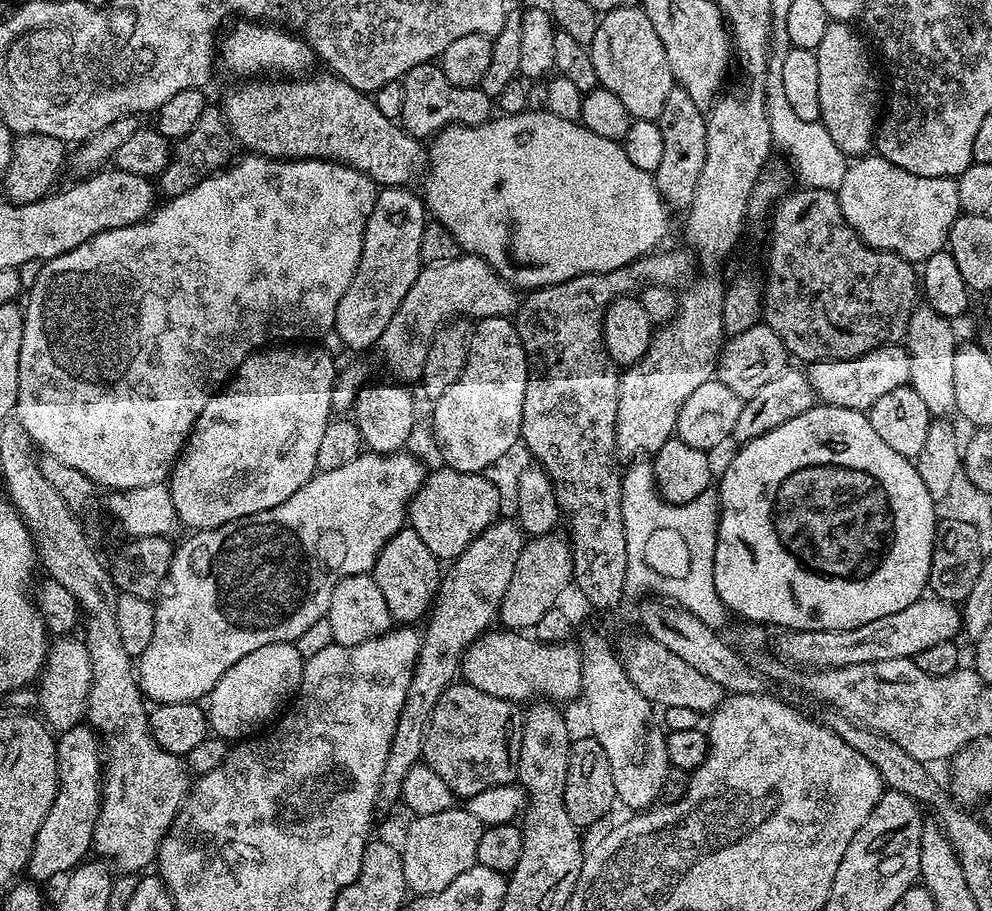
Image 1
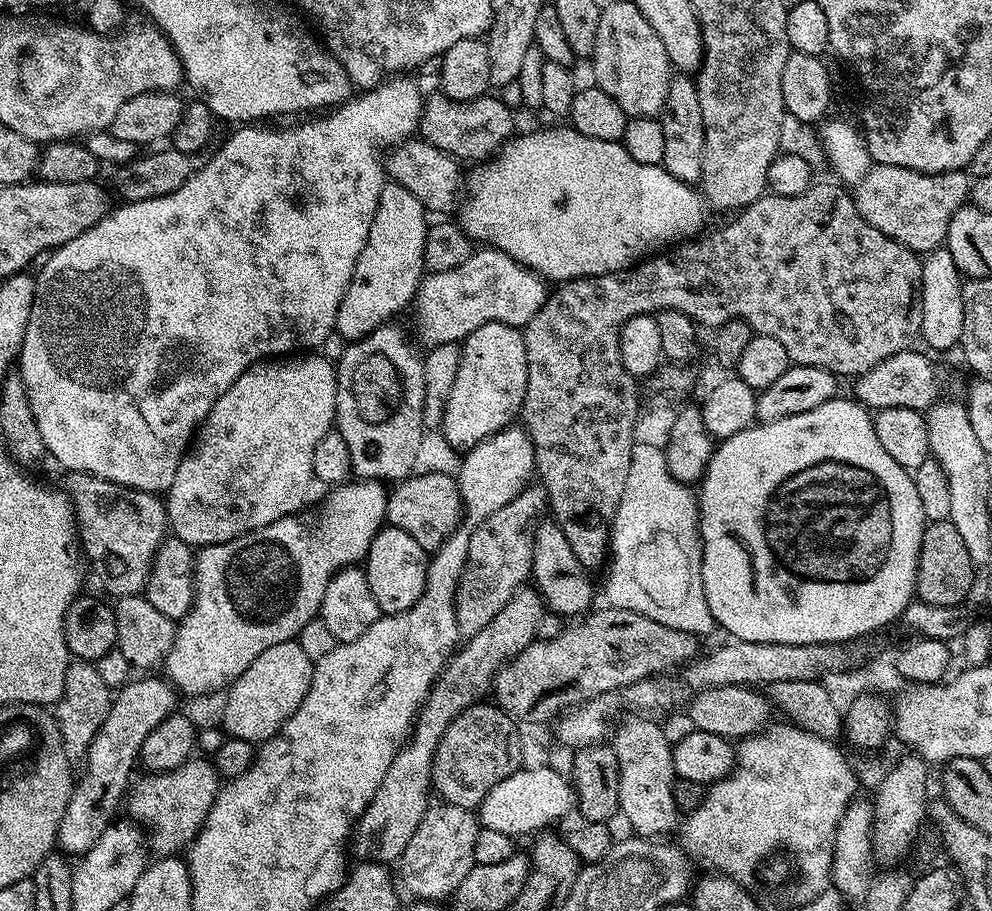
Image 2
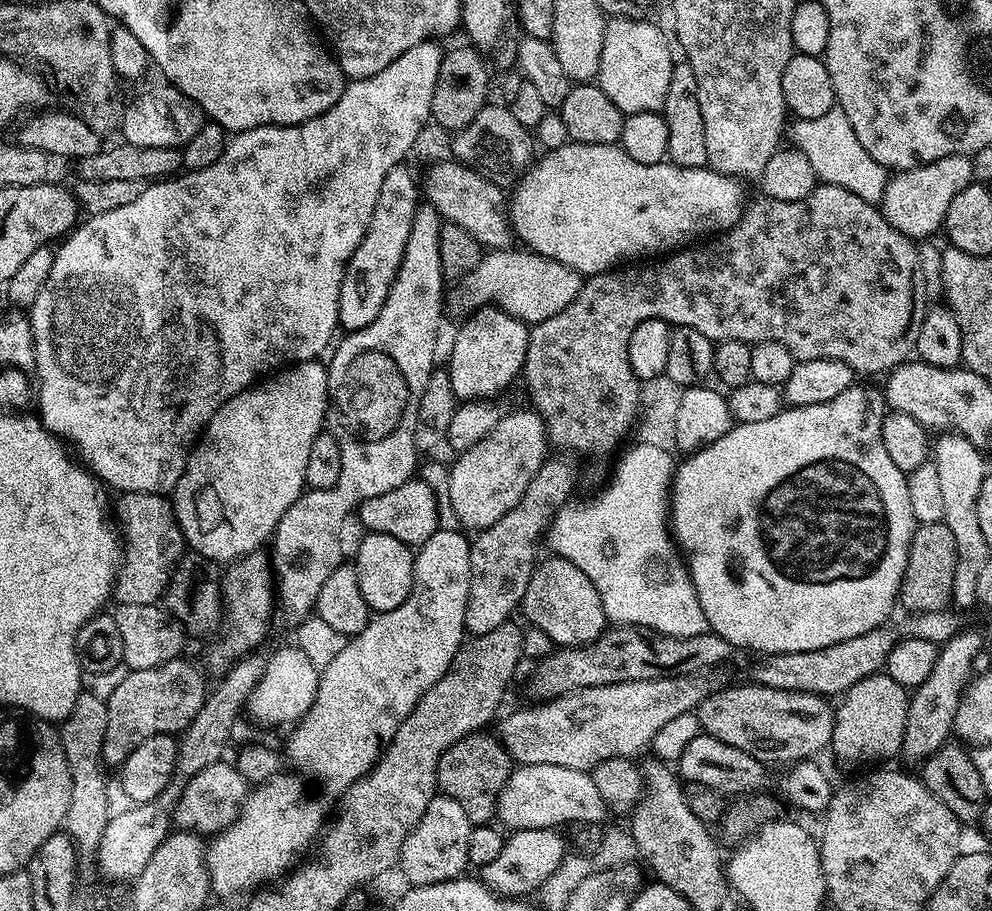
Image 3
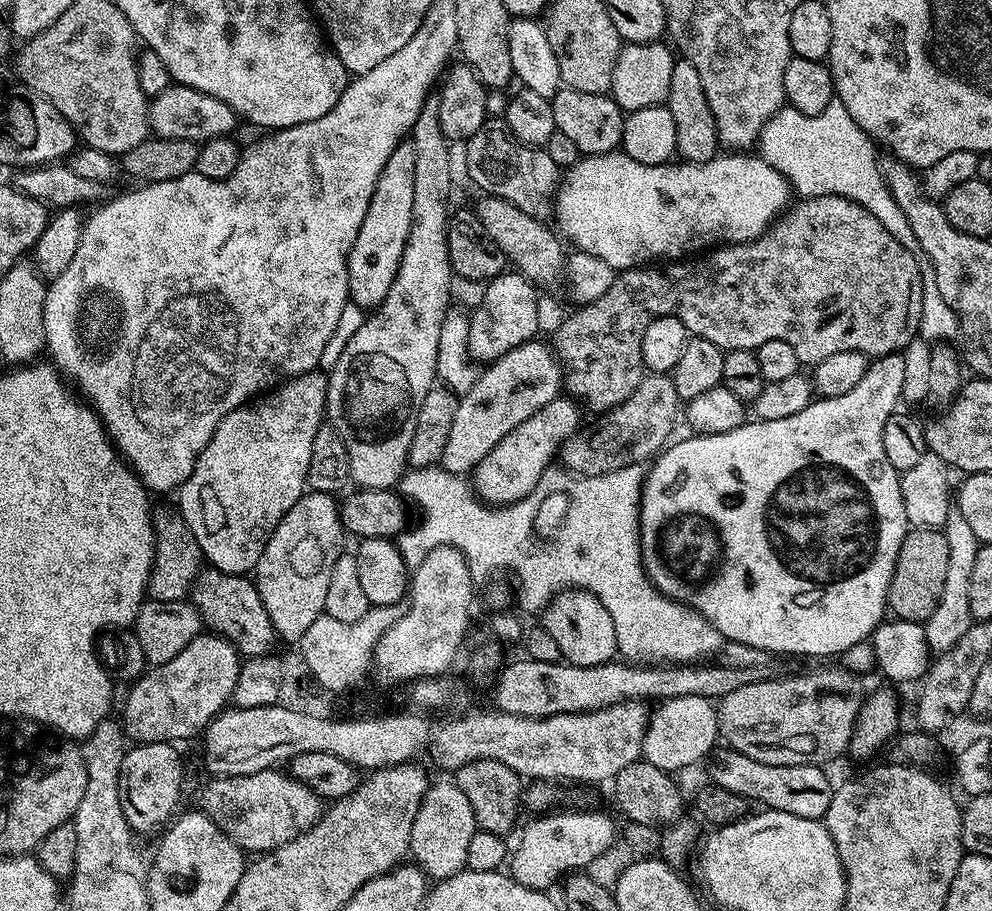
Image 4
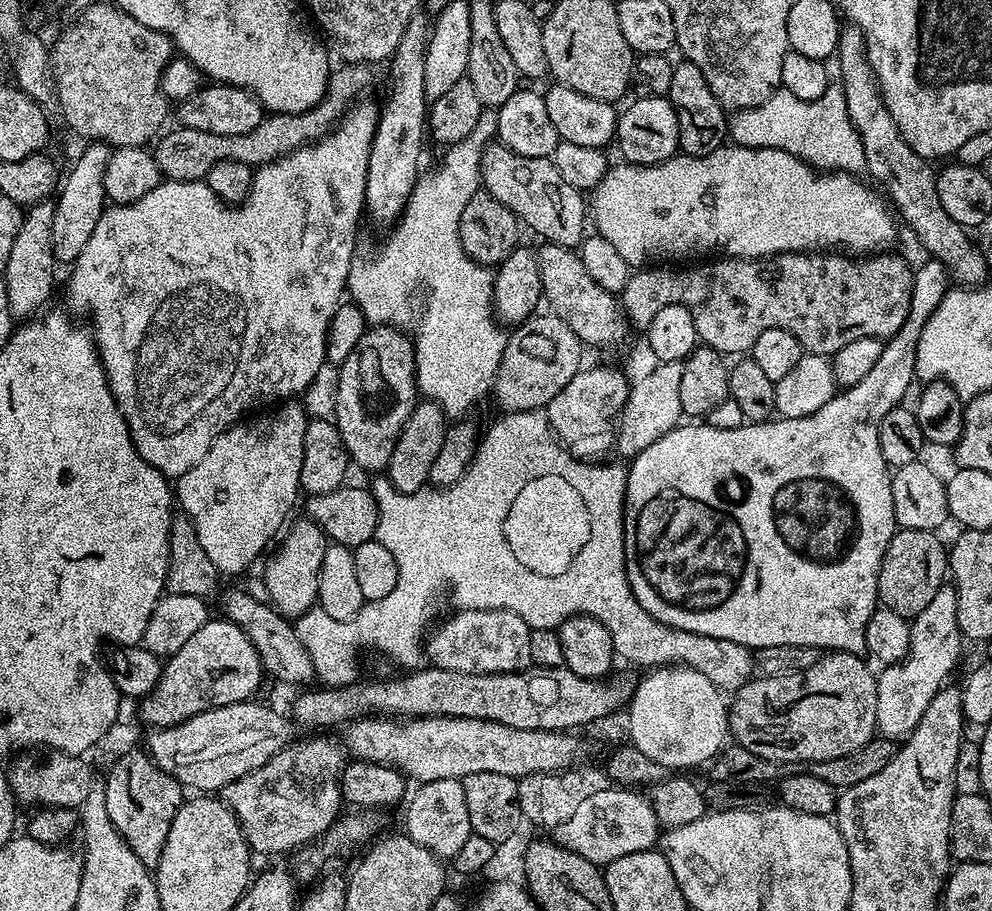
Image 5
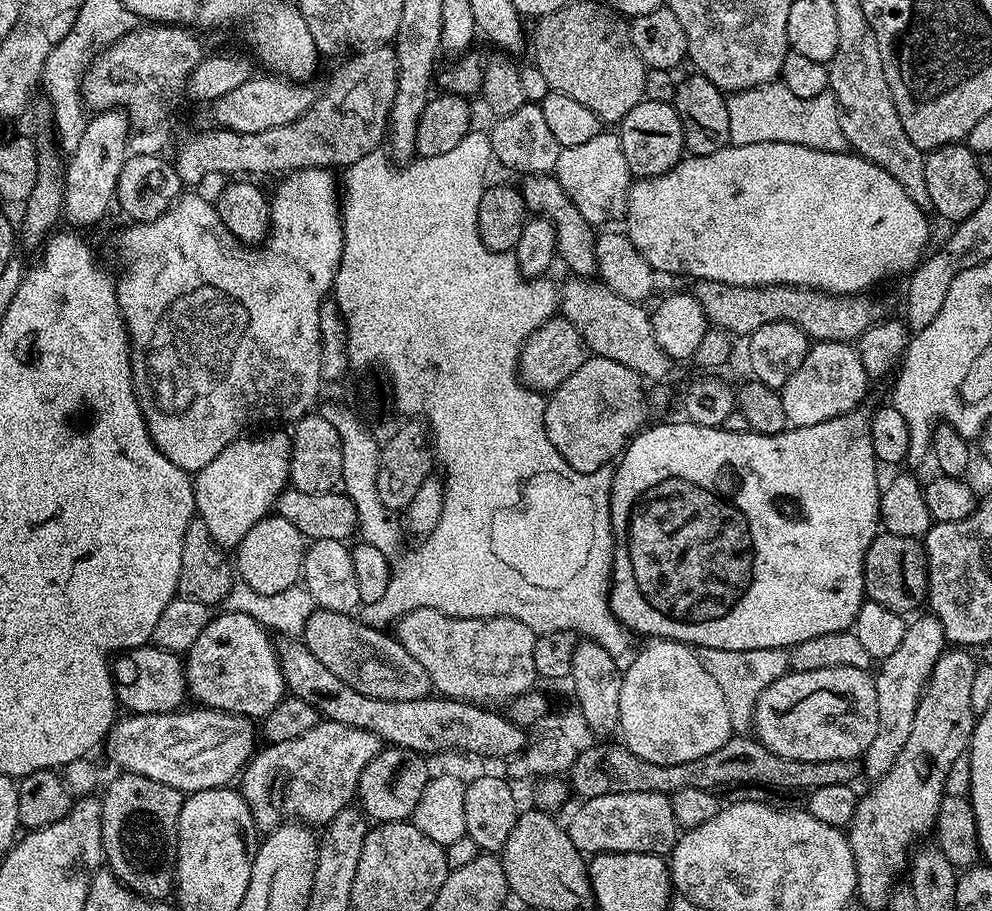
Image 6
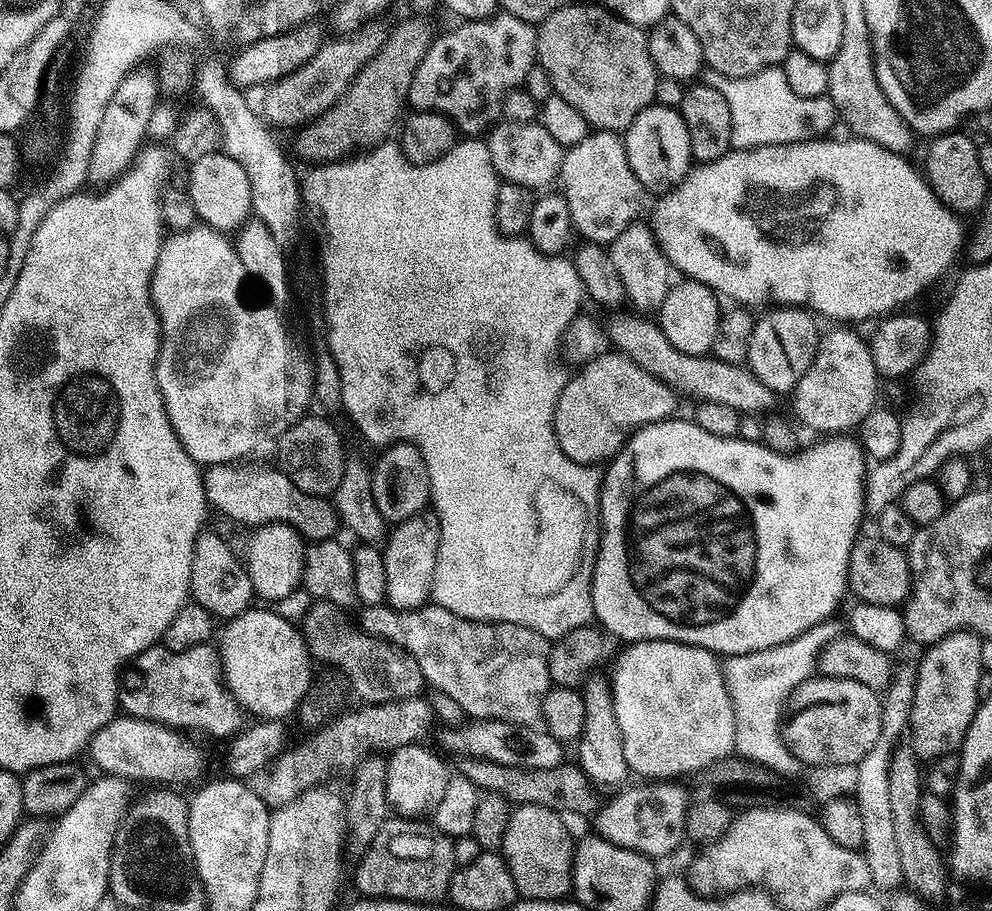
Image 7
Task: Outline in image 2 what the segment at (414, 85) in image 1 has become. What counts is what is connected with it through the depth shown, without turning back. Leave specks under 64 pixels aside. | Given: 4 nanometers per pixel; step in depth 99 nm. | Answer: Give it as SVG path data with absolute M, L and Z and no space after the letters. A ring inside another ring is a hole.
M443 94L435 95L425 99L418 132L425 142L456 157L457 161L483 162L497 155L517 131L516 116L503 105L499 95L485 94L473 100L452 100Z

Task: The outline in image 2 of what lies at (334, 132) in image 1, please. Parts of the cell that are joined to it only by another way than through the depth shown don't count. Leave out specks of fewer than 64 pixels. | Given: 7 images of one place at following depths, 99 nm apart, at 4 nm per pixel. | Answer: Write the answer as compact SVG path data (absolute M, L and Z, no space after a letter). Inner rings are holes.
M409 138L403 144L397 144L386 156L386 176L389 181L414 194L418 202L429 212L448 214L462 200L462 172L456 157L438 150L433 144L428 144L423 138Z

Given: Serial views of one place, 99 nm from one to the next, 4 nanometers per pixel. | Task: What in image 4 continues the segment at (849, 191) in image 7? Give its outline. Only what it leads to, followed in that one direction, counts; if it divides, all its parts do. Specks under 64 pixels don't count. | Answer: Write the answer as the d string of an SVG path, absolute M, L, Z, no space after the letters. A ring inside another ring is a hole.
M617 150L606 154L598 154L597 156L581 155L575 164L571 164L566 168L560 187L556 190L554 221L556 220L557 225L555 224L555 227L558 229L559 235L569 245L571 245L570 243L576 244L572 246L575 246L579 251L602 258L602 262L606 262L606 266L610 266L613 270L623 270L625 268L639 268L649 262L676 262L689 254L703 253L713 246L746 244L749 240L756 240L774 223L776 217L785 208L789 207L788 192L790 196L788 179L778 170L774 170L774 166L770 166L766 161L761 160L759 155L756 154L717 154L710 162L702 162L701 164L687 162L643 164L642 162L634 162L634 158L627 156L623 150Z

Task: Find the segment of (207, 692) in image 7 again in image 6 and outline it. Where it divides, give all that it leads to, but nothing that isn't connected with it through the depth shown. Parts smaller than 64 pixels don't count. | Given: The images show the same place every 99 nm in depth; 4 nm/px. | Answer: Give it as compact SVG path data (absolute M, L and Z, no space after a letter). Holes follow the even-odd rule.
M132 646L120 657L111 661L112 684L116 687L116 699L121 705L128 707L129 713L150 714L151 712L174 712L188 696L188 680L184 677L184 660L175 652L167 652L165 648L155 646Z

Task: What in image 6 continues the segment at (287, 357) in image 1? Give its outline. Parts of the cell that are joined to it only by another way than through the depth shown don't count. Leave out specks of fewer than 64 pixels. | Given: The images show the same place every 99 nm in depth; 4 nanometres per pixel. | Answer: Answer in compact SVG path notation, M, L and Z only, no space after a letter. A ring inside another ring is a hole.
M287 431L252 435L245 434L230 442L214 462L194 476L197 515L206 522L216 544L226 550L235 549L243 536L273 511L290 484L291 435Z

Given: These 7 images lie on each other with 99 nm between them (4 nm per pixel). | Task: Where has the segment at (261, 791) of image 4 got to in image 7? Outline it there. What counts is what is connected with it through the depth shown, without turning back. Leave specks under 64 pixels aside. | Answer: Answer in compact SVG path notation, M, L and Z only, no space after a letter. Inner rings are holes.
M423 695L385 704L364 704L357 712L337 715L315 729L301 744L287 747L272 761L267 769L268 781L262 795L269 805L279 806L301 796L306 790L321 787L339 772L351 773L366 756L387 754L407 744L423 741L431 724L432 708Z

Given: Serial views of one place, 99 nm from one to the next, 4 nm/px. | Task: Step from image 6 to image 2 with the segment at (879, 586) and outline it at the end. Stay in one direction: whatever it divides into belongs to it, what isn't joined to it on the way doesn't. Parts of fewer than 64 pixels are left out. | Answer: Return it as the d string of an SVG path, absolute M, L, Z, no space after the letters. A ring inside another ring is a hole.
M933 520L925 523L922 546L918 550L915 599L926 602L930 606L954 608L963 605L964 599L972 592L972 571L974 565L966 554L966 546L952 521Z

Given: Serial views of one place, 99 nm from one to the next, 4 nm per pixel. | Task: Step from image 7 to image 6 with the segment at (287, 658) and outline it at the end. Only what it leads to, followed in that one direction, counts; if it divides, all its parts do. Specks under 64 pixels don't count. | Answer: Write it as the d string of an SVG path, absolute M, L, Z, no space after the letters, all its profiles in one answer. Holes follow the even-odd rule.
M221 611L220 616L213 615L208 621L206 630L202 630L202 634L198 634L198 638L194 641L194 646L190 646L190 650L186 654L184 660L184 677L188 680L188 696L191 697L197 705L214 708L218 712L234 712L237 716L247 716L249 718L263 718L270 714L270 710L274 710L274 706L278 706L278 702L284 699L286 689L284 687L284 675L280 669L280 658L276 654L276 644L270 635L269 629L262 627L257 620L250 618L250 614L238 614L237 612Z

